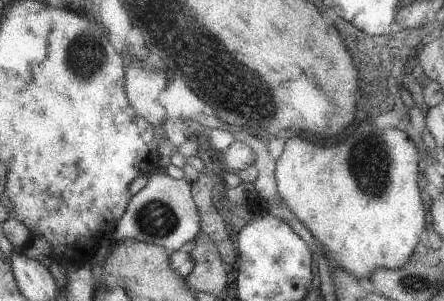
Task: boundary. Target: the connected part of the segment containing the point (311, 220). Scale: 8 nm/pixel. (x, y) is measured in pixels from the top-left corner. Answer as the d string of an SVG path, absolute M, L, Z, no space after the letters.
M365 122L361 124L351 136L349 140L341 142L337 140L337 144L331 144L327 141L313 140L313 138L307 138L306 135L301 135L301 138L289 137L285 141L285 147L282 155L278 158L277 168L275 170L276 182L278 183L278 193L283 196L287 206L297 214L299 220L309 228L311 234L319 240L325 247L325 256L328 259L329 266L331 268L343 268L345 272L357 276L365 285L368 283L368 279L379 270L379 268L403 268L408 265L415 254L415 248L417 244L421 242L421 234L425 232L427 228L427 218L425 218L425 206L423 206L423 198L421 194L423 182L421 163L419 162L420 152L419 148L415 146L415 142L411 139L410 130L398 130L397 128L387 127L385 129L373 128L373 122Z

